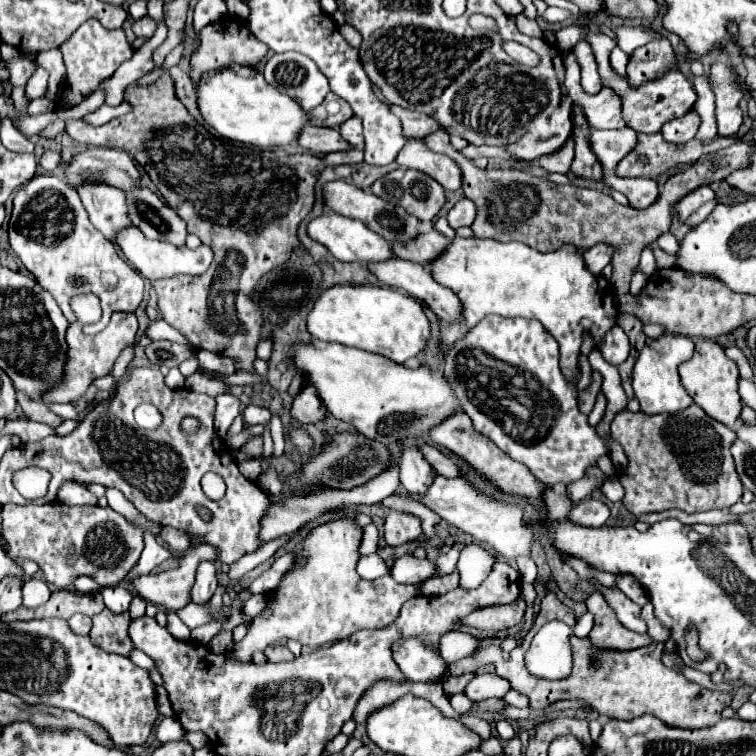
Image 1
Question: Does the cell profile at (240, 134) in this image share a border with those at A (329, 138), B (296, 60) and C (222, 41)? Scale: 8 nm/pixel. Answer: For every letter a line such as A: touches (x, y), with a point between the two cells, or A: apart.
A: touches (300, 131)
B: touches (283, 93)
C: touches (223, 68)

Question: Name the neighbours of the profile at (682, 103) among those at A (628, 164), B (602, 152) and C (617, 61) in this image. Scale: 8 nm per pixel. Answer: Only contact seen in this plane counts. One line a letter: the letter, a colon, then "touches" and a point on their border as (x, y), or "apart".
A: touches (648, 133)
B: touches (631, 128)
C: touches (611, 64)

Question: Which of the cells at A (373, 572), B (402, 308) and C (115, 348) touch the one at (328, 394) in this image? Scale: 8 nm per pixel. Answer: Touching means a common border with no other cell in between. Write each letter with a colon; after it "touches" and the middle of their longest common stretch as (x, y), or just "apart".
A: apart
B: touches (359, 349)
C: apart

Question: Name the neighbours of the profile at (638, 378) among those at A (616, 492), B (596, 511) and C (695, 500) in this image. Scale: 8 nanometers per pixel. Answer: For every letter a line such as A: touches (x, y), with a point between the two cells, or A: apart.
A: apart
B: apart
C: touches (665, 412)

